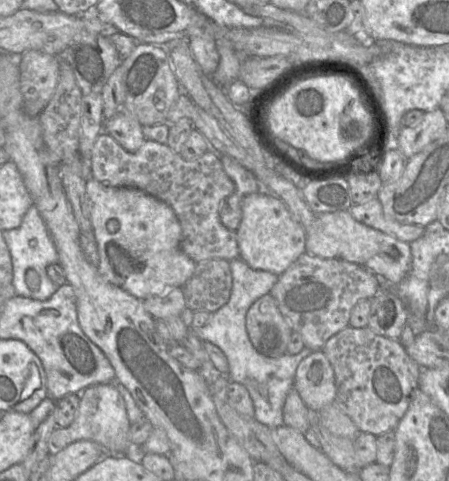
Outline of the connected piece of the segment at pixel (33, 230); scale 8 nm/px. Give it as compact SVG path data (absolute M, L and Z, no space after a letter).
M31 205L18 228L1 232L8 246L12 259L13 280L17 296L44 301L50 298L60 287L47 275L47 267L58 263L59 256L48 228L42 219L37 207Z

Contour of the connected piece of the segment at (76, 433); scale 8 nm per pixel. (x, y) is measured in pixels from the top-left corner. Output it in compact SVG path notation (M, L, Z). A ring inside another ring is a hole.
M101 383L92 385L85 388L83 391L81 391L81 393L77 394L79 394L80 402L78 410L76 412L76 416L69 426L65 428L56 427L54 429L49 438L50 453L53 450L62 450L75 441L89 440L101 445L101 447L106 451L106 454L127 457L139 457L139 461L141 462L140 455L147 453L140 452L140 447L142 445L134 445L129 440L129 429L131 423L127 416L124 399L115 387L114 383Z

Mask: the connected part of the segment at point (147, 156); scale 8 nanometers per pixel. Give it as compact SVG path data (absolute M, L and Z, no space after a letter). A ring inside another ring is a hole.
M103 130L92 148L89 173L104 185L137 188L167 203L181 226L180 248L194 262L209 259L230 261L240 257L236 231L226 228L219 216L221 203L233 193L235 185L225 173L220 155L214 150L209 148L195 160L184 160L167 144L145 139L142 146L131 153Z

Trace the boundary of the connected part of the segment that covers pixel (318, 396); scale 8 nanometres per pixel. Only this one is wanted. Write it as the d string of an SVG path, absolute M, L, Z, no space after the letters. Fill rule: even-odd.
M313 351L299 363L294 387L310 410L319 412L334 403L334 370L323 351Z

